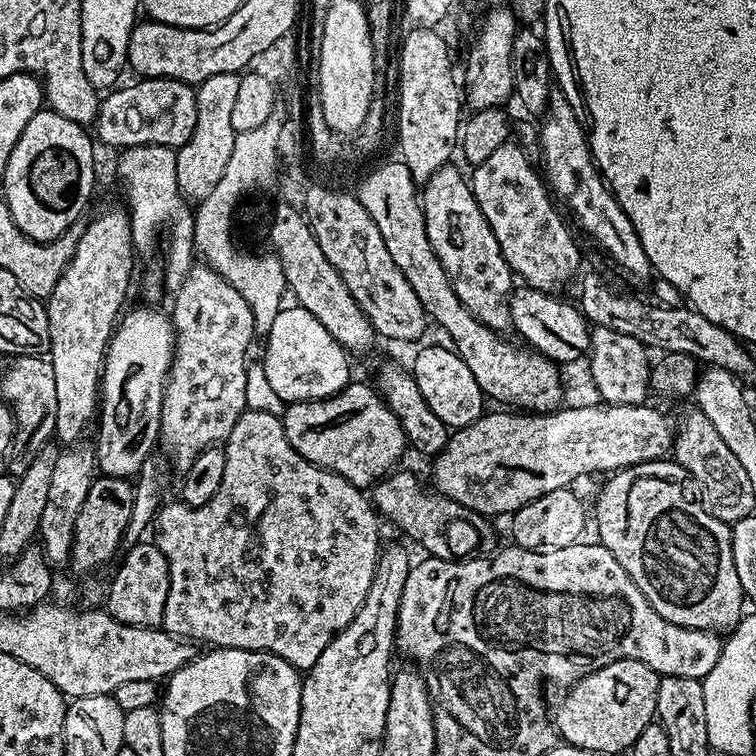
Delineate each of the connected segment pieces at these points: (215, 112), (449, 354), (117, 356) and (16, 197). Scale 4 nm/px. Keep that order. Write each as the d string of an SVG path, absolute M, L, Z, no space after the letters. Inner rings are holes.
M214 74L214 78L206 78L206 82L195 85L198 118L195 123L193 137L185 145L175 149L176 169L178 170L178 186L184 199L189 202L201 202L214 190L225 173L230 154L234 154L236 131L232 124L232 107L238 95L240 76L230 74Z
M432 344L424 348L410 363L410 371L416 380L418 390L422 390L422 398L438 418L450 430L470 426L484 415L486 411L486 397L474 379L474 374L466 367L466 362L451 347L443 348L440 344Z
M156 306L149 307L152 308L149 312L144 308L130 308L119 317L116 331L108 342L107 352L104 353L98 427L95 429L96 444L94 443L99 471L105 476L125 478L135 477L142 462L146 462L146 458L153 455L155 448L152 447L157 447L160 439L164 387L168 381L168 369L172 366L172 355L176 353L176 331L172 328L172 317L167 311L159 312Z
M51 110L38 111L34 118L30 118L30 122L26 122L26 130L22 130L22 138L18 138L10 154L10 162L6 162L6 174L2 178L3 203L10 206L10 214L22 234L45 244L57 240L75 225L72 223L83 214L84 207L96 188L96 152L92 149L92 142L94 143L93 137L85 125L70 122L70 118L62 118L62 114Z

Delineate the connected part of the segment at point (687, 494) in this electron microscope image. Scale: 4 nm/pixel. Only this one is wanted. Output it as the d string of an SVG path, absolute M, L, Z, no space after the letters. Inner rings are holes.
M661 458L622 468L605 480L608 481L596 500L599 543L607 546L610 554L618 558L622 570L630 574L634 586L642 590L646 602L650 602L650 606L654 606L666 622L674 622L683 628L717 634L735 628L745 611L746 597L735 569L734 554L731 553L732 530L710 515L699 499L694 498L693 489L688 485L688 471L675 459Z

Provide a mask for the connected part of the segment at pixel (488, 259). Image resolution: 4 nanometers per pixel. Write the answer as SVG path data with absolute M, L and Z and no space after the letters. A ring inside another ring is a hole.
M444 164L429 180L423 181L426 234L462 306L466 306L480 324L504 334L512 328L508 298L514 287L514 273L502 254L502 246L498 246L498 238L494 238L494 230L490 230L490 222L486 222L474 198L469 177L465 173L463 176L454 165Z

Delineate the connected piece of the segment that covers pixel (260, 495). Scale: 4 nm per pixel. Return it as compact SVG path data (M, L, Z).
M247 409L234 422L234 430L230 430L228 439L223 445L226 454L226 471L222 474L222 486L218 486L218 494L206 502L206 506L190 508L183 502L165 503L156 513L154 521L154 542L168 563L170 574L170 590L166 594L166 610L164 611L164 631L180 640L195 642L197 645L215 646L218 648L241 648L251 652L269 652L286 662L290 662L297 670L307 670L322 658L322 650L330 646L332 639L350 622L366 602L366 594L370 590L370 582L374 582L374 570L380 560L381 517L370 503L369 497L361 489L354 487L346 478L334 474L330 470L320 468L314 462L302 458L294 446L286 438L283 419L265 411Z

